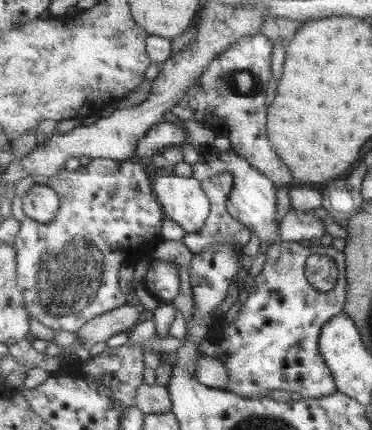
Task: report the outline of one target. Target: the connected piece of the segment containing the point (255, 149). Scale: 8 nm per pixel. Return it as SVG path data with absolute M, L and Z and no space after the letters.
M262 33L245 36L231 44L227 51L211 60L208 68L197 78L198 82L188 88L188 94L171 111L182 120L204 122L214 129L218 137L227 137L230 150L251 162L256 170L281 188L293 182L293 172L280 158L268 136L268 104L273 101L272 92L268 92L268 80L272 80L273 73L273 44L274 41Z

